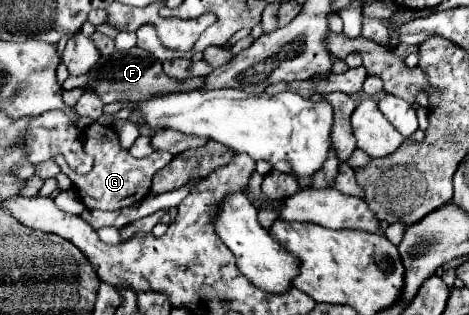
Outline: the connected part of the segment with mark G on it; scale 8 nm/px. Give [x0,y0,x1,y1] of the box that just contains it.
[55,122,173,210]

